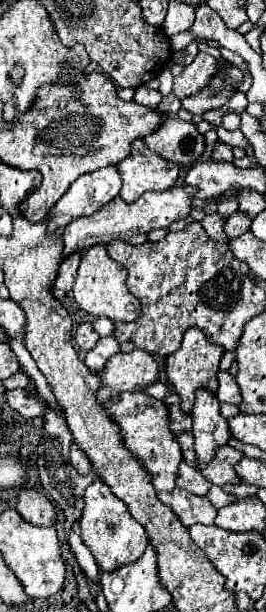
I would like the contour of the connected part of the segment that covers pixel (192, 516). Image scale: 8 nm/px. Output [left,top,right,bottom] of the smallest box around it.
[158,487,216,527]

